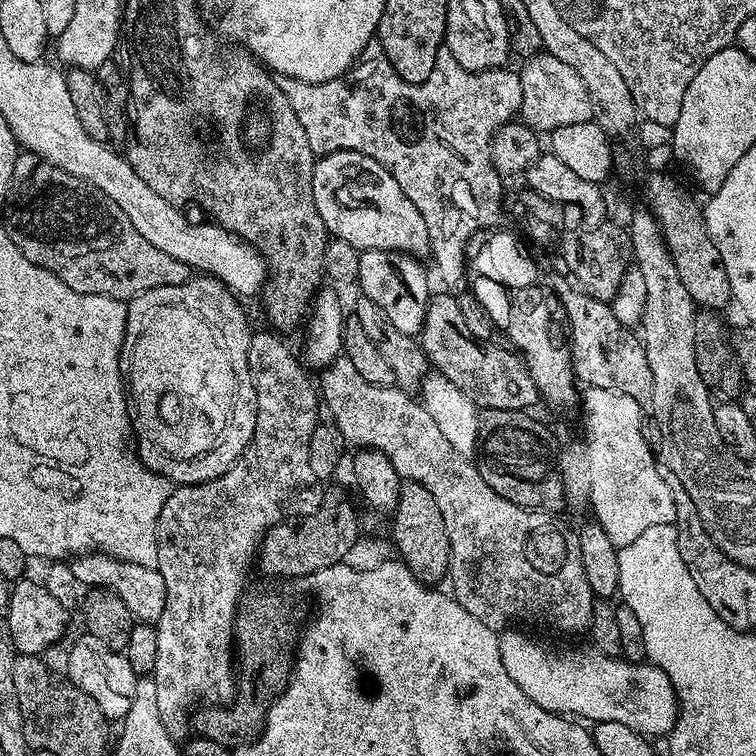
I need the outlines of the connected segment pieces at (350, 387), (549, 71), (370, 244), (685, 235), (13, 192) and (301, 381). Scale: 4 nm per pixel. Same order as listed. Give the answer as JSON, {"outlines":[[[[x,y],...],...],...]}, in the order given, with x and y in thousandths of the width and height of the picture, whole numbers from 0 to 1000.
{"outlines":[[[[454,468],[429,487],[422,497],[422,522],[426,525],[427,533],[429,529],[434,533],[434,545],[439,549],[435,550],[438,560],[444,561],[447,569],[452,569],[456,583],[462,589],[471,587],[466,590],[472,594],[497,593],[505,601],[511,601],[511,606],[516,606],[516,612],[521,615],[521,622],[526,622],[530,636],[541,635],[542,638],[553,638],[553,643],[563,643],[563,648],[569,648],[569,653],[574,657],[574,664],[579,664],[579,675],[585,675],[585,690],[590,690],[590,712],[595,712],[595,743],[593,745],[591,766],[598,767],[595,783],[611,802],[611,807],[627,812],[627,817],[632,817],[632,823],[638,823],[638,828],[648,828],[652,833],[672,833],[679,828],[698,828],[693,825],[716,825],[720,831],[737,831],[741,836],[771,837],[776,832],[779,823],[783,821],[786,790],[780,780],[780,770],[775,770],[775,749],[770,749],[770,722],[761,697],[755,698],[749,689],[741,688],[746,685],[739,681],[716,677],[706,672],[692,672],[669,659],[664,659],[664,653],[653,653],[653,648],[648,648],[648,643],[643,643],[643,632],[638,632],[638,627],[632,627],[628,612],[620,604],[606,601],[606,595],[601,595],[601,590],[595,590],[595,583],[585,574],[585,569],[579,569],[574,553],[569,553],[569,548],[562,542],[560,533],[549,522],[537,520],[525,511],[516,513],[489,511],[489,505],[484,505],[484,500],[479,500],[479,495],[474,495],[474,489],[468,489],[463,474],[458,474]]],[[[724,71],[697,75],[698,101],[696,95],[696,163],[698,168],[709,171],[714,177],[729,177],[734,169],[743,167],[759,167],[765,161],[783,159],[783,136],[780,135],[780,119],[775,119],[775,108],[765,103],[765,97],[749,82],[738,82],[738,77]]],[[[447,198],[422,208],[413,226],[415,272],[426,283],[435,313],[463,320],[474,331],[499,328],[512,333],[538,333],[561,341],[569,333],[569,310],[553,272],[532,257],[516,225],[478,201]]],[[[882,226],[862,228],[852,254],[857,258],[856,274],[868,284],[878,311],[881,325],[892,341],[897,368],[902,368],[913,394],[927,409],[958,410],[970,401],[966,368],[960,368],[960,352],[955,352],[955,336],[937,308],[934,288],[927,266],[921,266],[905,249],[894,245],[894,238]]],[[[28,200],[22,205],[8,274],[8,295],[16,319],[25,325],[29,336],[53,354],[66,357],[66,362],[87,373],[93,384],[169,399],[176,392],[185,392],[200,381],[235,378],[251,368],[251,356],[235,347],[235,341],[225,341],[225,336],[193,320],[193,315],[177,304],[177,294],[172,294],[172,288],[167,288],[161,276],[148,263],[140,262],[135,251],[119,246],[108,235],[98,235],[98,230],[87,230],[87,225],[77,225],[77,220],[50,209],[44,201]]],[[[335,438],[331,447],[329,484],[333,504],[336,505],[336,516],[339,517],[339,562],[325,595],[313,606],[310,616],[304,616],[304,622],[299,622],[299,627],[294,627],[282,635],[275,635],[271,640],[241,640],[229,644],[225,659],[220,659],[220,669],[214,669],[214,680],[209,680],[209,690],[206,692],[209,743],[205,750],[214,759],[214,770],[220,770],[220,802],[214,807],[214,812],[204,823],[206,843],[209,844],[209,870],[204,870],[204,886],[198,890],[198,898],[205,906],[205,918],[209,922],[209,946],[213,950],[214,960],[220,966],[220,971],[234,981],[242,980],[250,972],[251,943],[255,938],[269,933],[271,929],[302,929],[312,919],[313,896],[310,893],[307,824],[312,820],[312,802],[316,799],[319,788],[325,782],[325,774],[329,771],[329,769],[327,770],[328,755],[336,751],[344,716],[349,713],[351,704],[360,694],[372,692],[370,667],[402,667],[407,661],[407,655],[417,646],[421,646],[421,638],[415,632],[415,622],[410,622],[410,574],[415,574],[421,560],[421,552],[418,552],[419,515],[415,512],[414,504],[413,508],[407,504],[406,495],[409,496],[409,493],[405,491],[403,483],[394,475],[393,467],[390,471],[370,451],[374,448],[364,438],[351,438]]]]}

